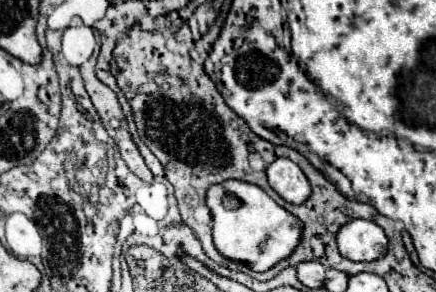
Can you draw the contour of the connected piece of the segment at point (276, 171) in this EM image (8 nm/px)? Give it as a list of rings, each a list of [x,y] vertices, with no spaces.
[[[275,159],[267,167],[267,179],[273,191],[287,203],[305,203],[311,195],[307,177],[291,159]]]

